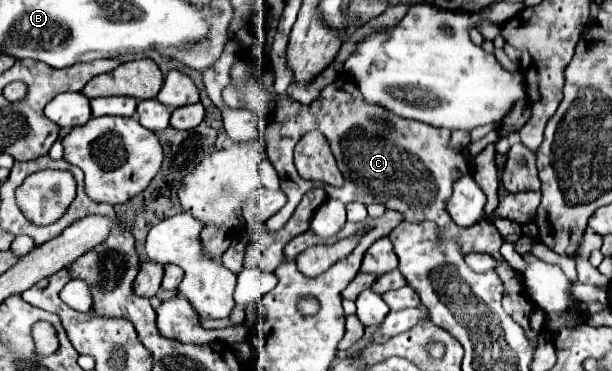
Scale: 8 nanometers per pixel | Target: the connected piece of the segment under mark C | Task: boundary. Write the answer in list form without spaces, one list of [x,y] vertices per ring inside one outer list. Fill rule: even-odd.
[[[341,72],[341,76],[333,84],[325,86],[319,98],[313,100],[311,104],[301,104],[289,96],[277,94],[273,120],[265,128],[263,138],[267,142],[269,162],[279,174],[281,190],[287,194],[287,204],[273,218],[269,218],[267,228],[271,230],[281,228],[293,214],[299,200],[305,196],[307,182],[299,178],[293,166],[293,148],[301,140],[303,134],[307,134],[309,130],[319,130],[329,140],[337,166],[343,170],[343,176],[345,176],[345,186],[341,188],[327,186],[329,198],[335,198],[345,204],[353,200],[359,200],[363,204],[379,202],[385,208],[399,210],[407,222],[435,222],[439,240],[451,238],[453,242],[461,246],[463,254],[471,254],[471,252],[491,254],[499,262],[495,272],[505,282],[503,300],[507,302],[503,304],[503,308],[525,330],[527,340],[531,342],[531,348],[535,350],[537,338],[543,334],[541,330],[545,326],[547,314],[543,314],[539,306],[533,306],[531,298],[527,298],[523,276],[515,272],[499,254],[499,248],[503,244],[501,234],[497,232],[493,224],[487,224],[487,222],[457,230],[457,224],[449,218],[445,210],[445,202],[451,196],[453,182],[459,176],[469,174],[469,164],[465,162],[461,152],[447,148],[451,132],[445,128],[435,128],[435,126],[415,122],[415,120],[405,120],[399,116],[397,116],[397,130],[385,130],[385,128],[377,128],[377,124],[373,122],[377,114],[383,114],[385,120],[393,118],[393,114],[389,114],[381,106],[367,104],[365,98],[359,94],[359,88],[355,86],[355,82],[347,78],[347,72]],[[337,110],[343,110],[343,114]]]

